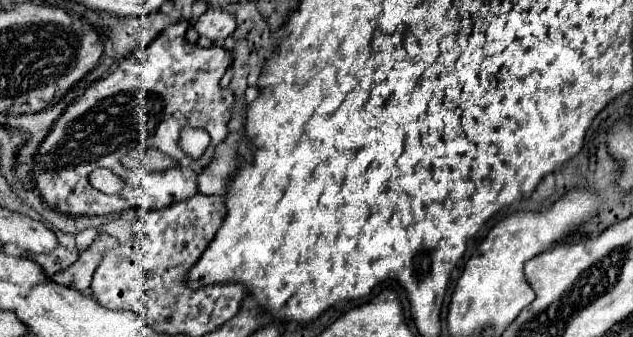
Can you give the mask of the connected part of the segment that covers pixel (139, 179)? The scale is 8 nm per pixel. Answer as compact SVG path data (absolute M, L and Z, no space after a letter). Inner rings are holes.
M163 34L147 48L133 52L131 58L127 56L121 60L109 76L93 82L65 108L39 146L33 160L31 180L41 200L49 208L69 216L107 216L131 208L143 208L149 212L161 210L195 194L195 170L137 172L125 168L121 160L139 144L145 144L169 154L177 162L195 162L179 146L181 108L181 130L185 126L199 126L205 128L213 140L209 150L197 158L197 170L203 170L203 162L211 158L211 146L215 150L215 142L221 142L229 134L227 124L231 120L235 94L219 88L219 80L229 64L231 54L221 46L191 46L183 38L169 40ZM101 166L107 166L125 178L127 186L123 192L109 196L89 184L89 174Z

